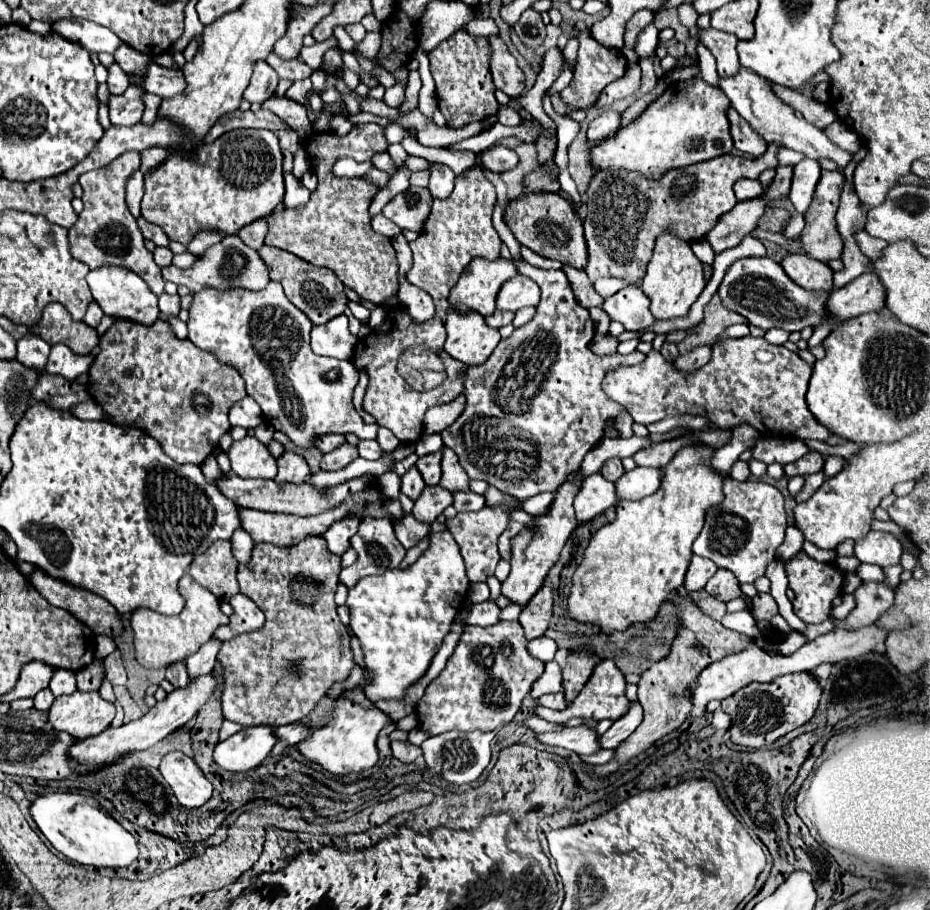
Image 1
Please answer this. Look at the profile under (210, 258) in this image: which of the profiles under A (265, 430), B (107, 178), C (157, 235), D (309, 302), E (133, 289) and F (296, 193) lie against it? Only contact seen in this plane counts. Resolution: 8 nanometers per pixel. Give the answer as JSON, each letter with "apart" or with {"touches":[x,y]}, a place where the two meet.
{"A":"apart","B":{"touches":[161,274]},"C":"apart","D":{"touches":[265,264]},"E":"apart","F":"apart"}

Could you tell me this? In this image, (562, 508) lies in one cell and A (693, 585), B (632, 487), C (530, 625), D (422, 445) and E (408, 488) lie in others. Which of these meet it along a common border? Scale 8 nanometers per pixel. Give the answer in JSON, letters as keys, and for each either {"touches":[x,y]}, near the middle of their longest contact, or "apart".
{"A":"apart","B":"apart","C":{"touches":[533,595]},"D":"apart","E":"apart"}

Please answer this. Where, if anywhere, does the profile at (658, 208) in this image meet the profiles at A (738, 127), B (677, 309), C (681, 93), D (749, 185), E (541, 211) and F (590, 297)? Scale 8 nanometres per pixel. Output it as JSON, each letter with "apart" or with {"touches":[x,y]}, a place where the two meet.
{"A":{"touches":[762,153]},"B":{"touches":[653,247]},"C":{"touches":[665,173]},"D":{"touches":[736,181]},"E":{"touches":[586,242]},"F":{"touches":[587,276]}}

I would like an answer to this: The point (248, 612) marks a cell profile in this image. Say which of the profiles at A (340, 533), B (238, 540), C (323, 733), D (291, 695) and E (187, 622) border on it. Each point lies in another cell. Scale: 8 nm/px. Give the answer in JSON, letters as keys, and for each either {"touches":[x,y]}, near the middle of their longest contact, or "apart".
{"A":"apart","B":"apart","C":"apart","D":{"touches":[262,613]},"E":{"touches":[221,625]}}

